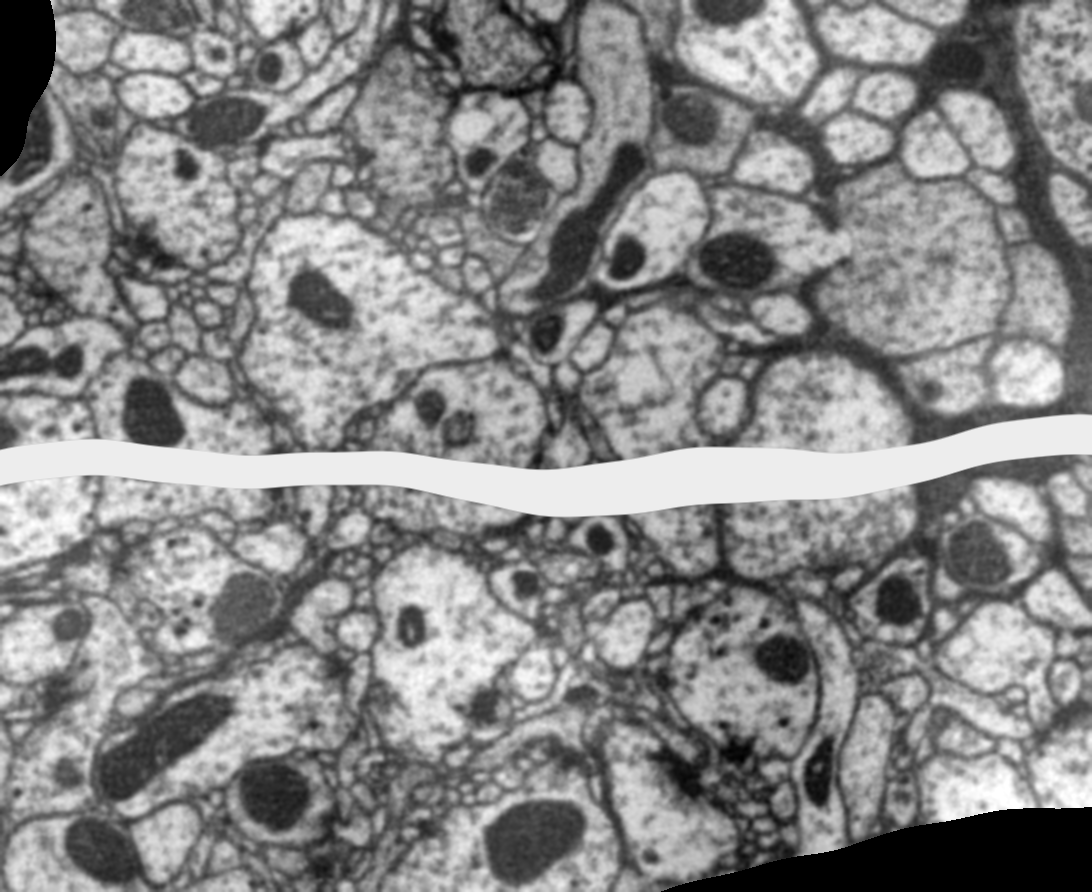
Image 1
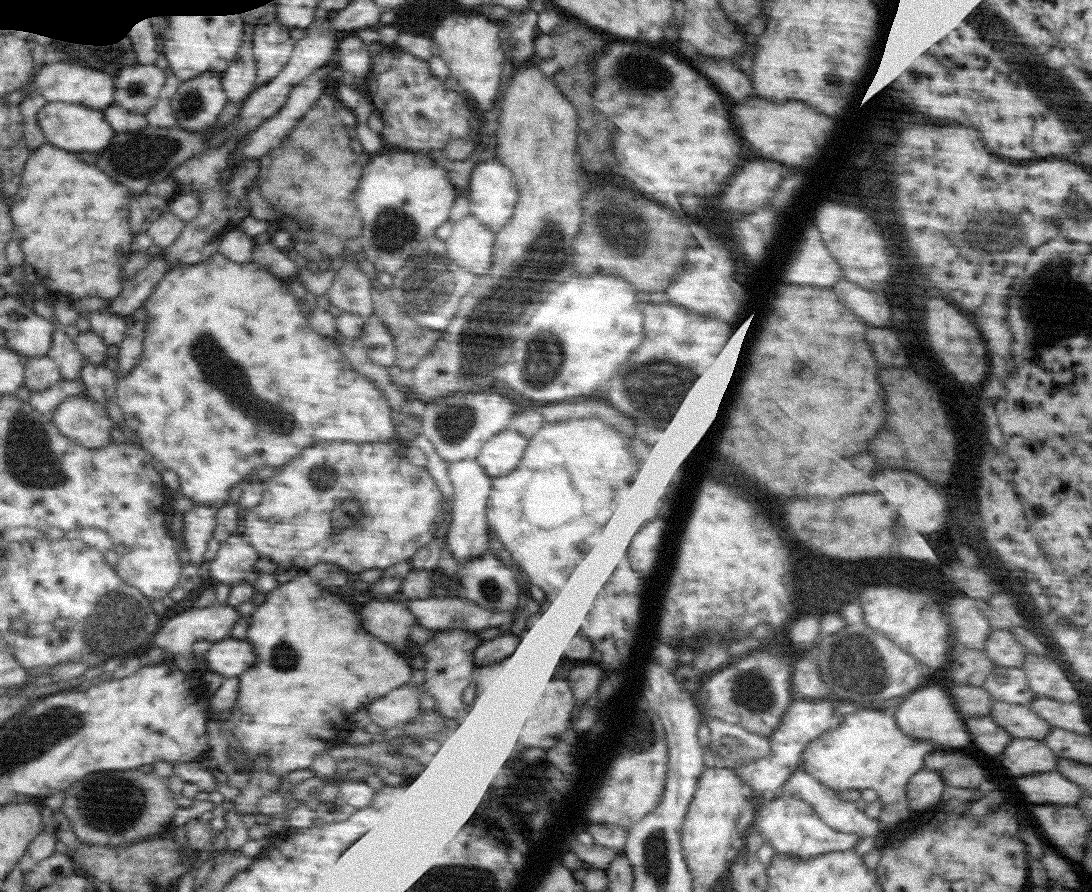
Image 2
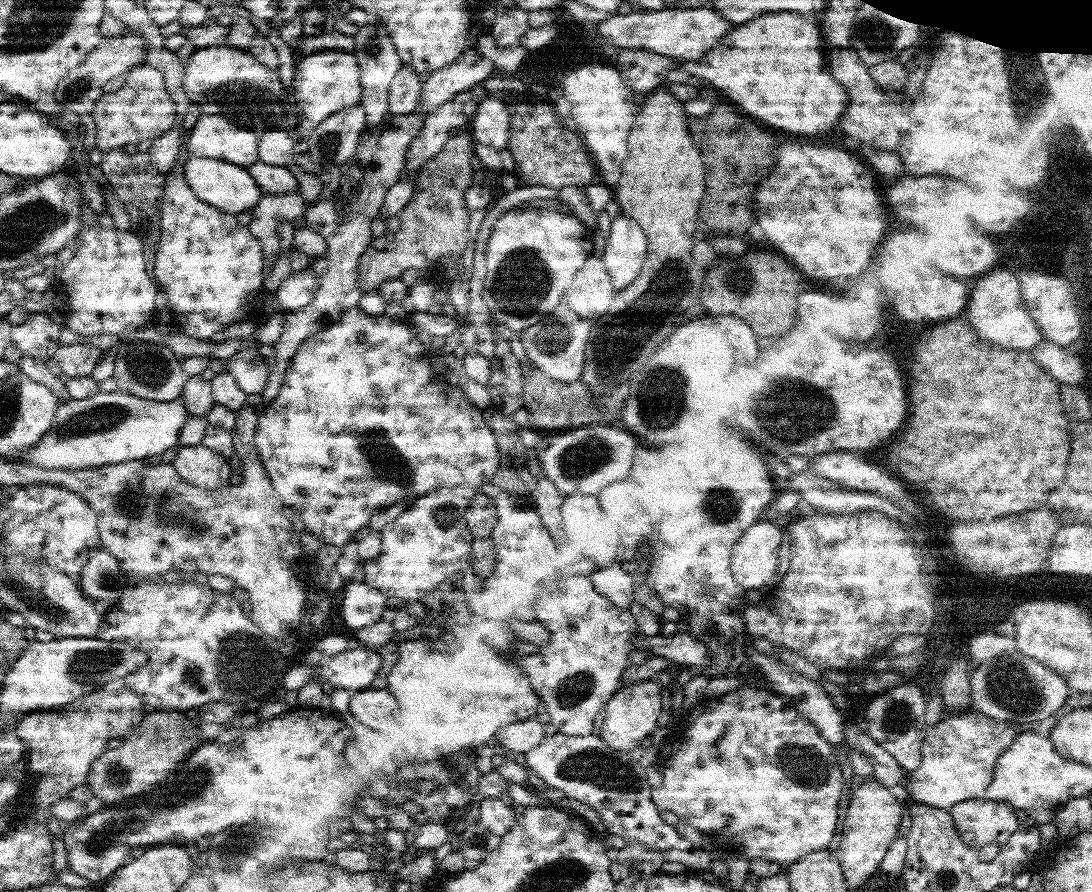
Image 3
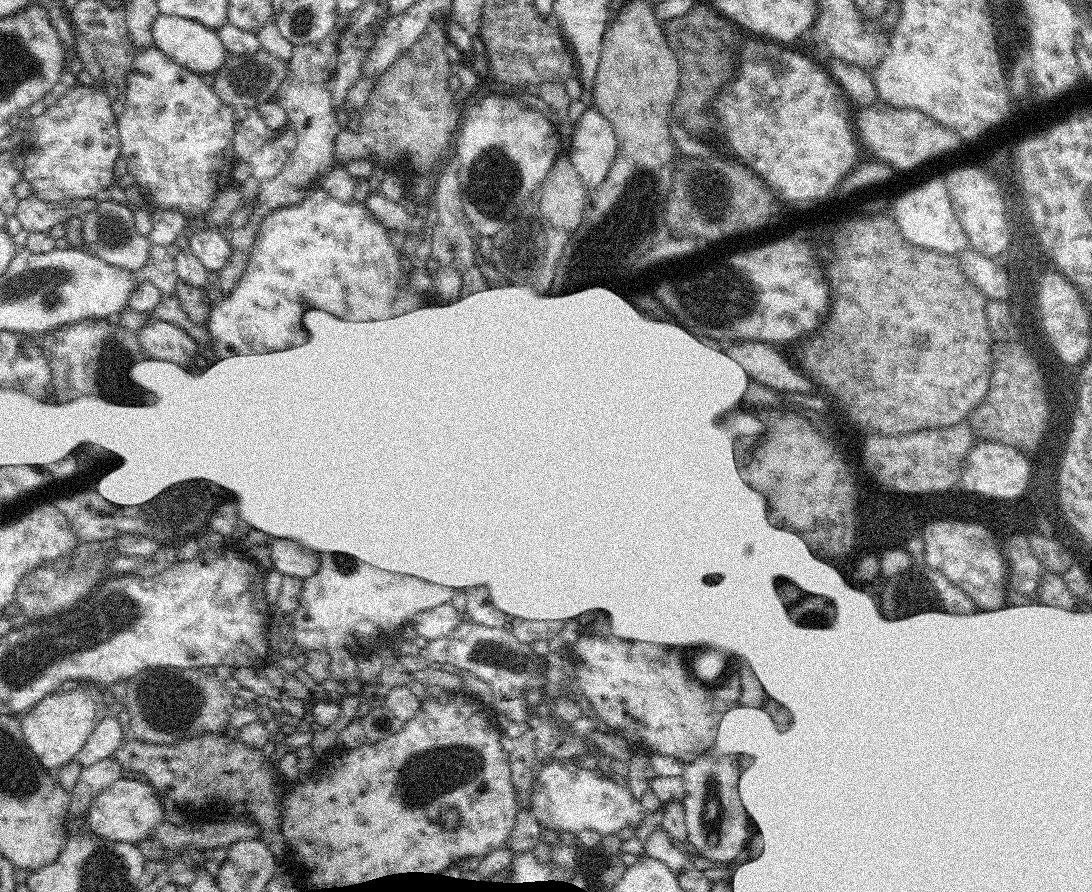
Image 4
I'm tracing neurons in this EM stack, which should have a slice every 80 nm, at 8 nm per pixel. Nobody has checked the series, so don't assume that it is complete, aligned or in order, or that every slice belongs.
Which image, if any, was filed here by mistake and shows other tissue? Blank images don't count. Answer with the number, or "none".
none

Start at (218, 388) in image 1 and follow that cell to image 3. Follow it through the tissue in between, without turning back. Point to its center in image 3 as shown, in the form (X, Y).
(198, 466)

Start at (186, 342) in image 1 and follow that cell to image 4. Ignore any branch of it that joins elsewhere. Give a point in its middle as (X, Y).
(161, 272)

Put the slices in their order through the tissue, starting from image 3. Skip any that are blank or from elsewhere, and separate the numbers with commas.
3, 4, 2, 1

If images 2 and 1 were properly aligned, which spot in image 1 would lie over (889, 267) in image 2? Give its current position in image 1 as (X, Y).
(1018, 147)

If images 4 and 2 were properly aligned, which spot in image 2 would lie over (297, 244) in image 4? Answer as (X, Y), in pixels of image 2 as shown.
(195, 303)

